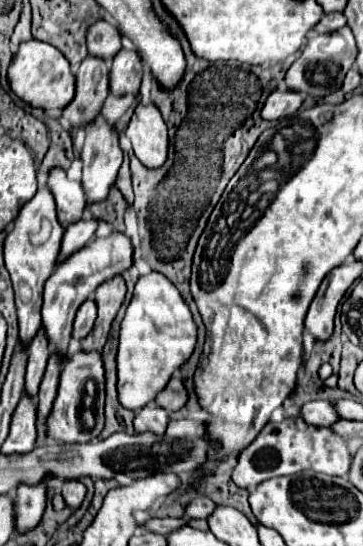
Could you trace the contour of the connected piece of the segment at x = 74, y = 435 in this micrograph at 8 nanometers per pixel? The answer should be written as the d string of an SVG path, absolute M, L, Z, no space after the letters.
M78 351L64 365L52 411L46 419L46 437L60 443L90 443L104 429L104 367L96 351Z

